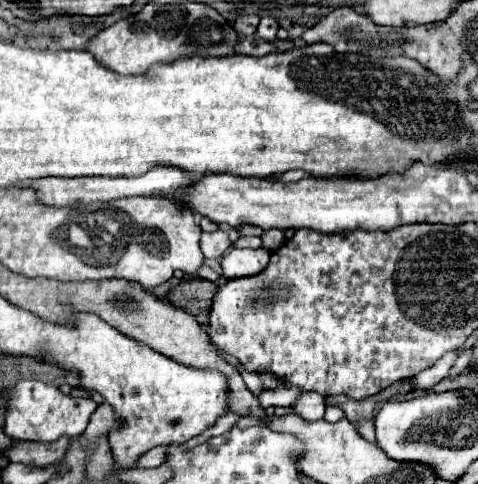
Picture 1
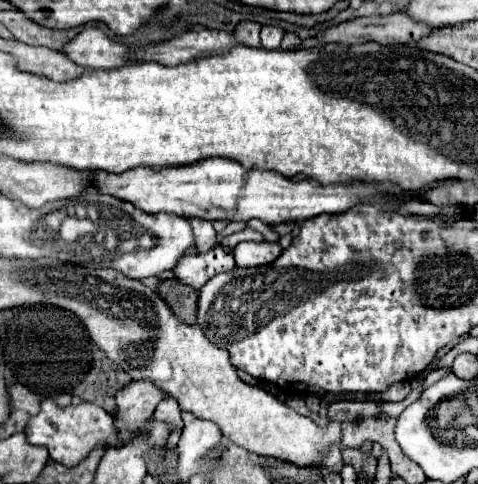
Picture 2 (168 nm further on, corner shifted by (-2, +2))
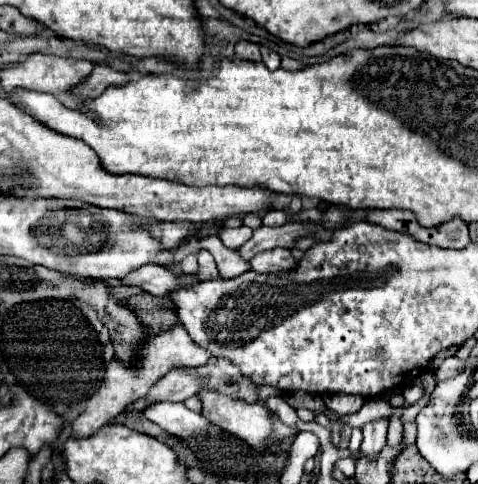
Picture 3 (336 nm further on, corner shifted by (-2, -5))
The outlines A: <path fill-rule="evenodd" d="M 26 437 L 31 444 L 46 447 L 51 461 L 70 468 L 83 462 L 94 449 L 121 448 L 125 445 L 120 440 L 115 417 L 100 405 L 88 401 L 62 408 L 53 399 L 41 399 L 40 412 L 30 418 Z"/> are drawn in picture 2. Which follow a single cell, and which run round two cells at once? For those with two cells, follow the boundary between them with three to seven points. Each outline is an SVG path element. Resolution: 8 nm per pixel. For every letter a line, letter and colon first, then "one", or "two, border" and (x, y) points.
A: one

